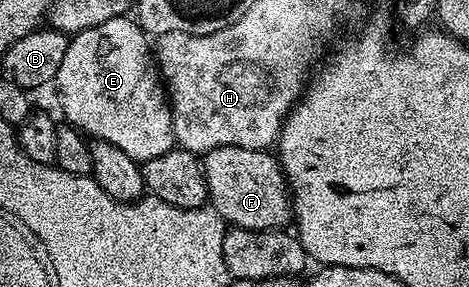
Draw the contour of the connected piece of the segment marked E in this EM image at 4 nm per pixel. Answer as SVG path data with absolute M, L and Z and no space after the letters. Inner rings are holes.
M123 17L104 21L96 29L84 29L70 39L64 61L60 64L56 86L62 98L65 122L78 128L90 139L103 139L116 149L124 149L140 165L160 153L168 153L174 146L174 114L170 111L170 101L166 88L158 74L151 40L133 18Z

